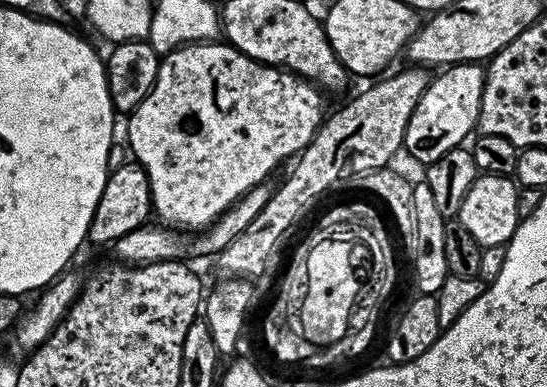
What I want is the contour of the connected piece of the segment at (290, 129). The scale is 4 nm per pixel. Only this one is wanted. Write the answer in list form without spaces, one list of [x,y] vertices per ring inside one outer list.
[[[196,42],[185,44],[182,48],[174,48],[172,52],[166,53],[160,59],[159,73],[155,79],[153,90],[137,106],[135,112],[130,113],[127,124],[127,140],[131,143],[131,152],[140,168],[147,176],[147,181],[151,187],[151,207],[154,215],[160,216],[164,220],[164,225],[172,229],[179,230],[183,228],[197,228],[196,230],[206,229],[212,225],[224,212],[229,211],[232,205],[238,203],[251,187],[257,187],[258,184],[264,183],[266,177],[278,166],[282,160],[290,161],[298,157],[304,148],[309,146],[309,142],[315,137],[315,131],[322,126],[325,119],[323,112],[323,96],[316,85],[310,80],[305,80],[301,76],[295,75],[294,72],[288,72],[285,68],[276,68],[269,64],[263,64],[259,60],[249,58],[243,52],[239,52],[229,43],[226,42]]]

